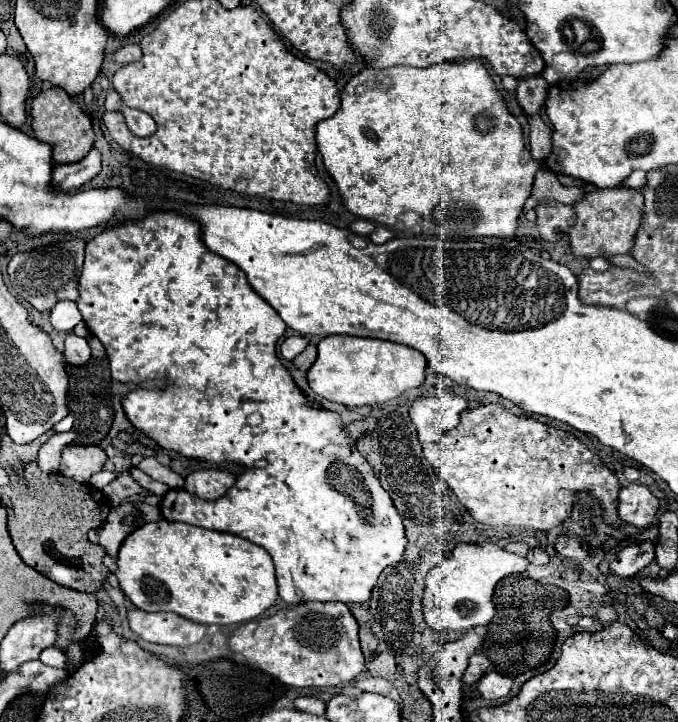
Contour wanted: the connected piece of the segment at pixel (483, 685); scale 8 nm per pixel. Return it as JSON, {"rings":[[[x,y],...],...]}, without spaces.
{"rings":[[[490,671],[486,673],[480,681],[478,681],[478,691],[484,699],[490,699],[490,701],[500,701],[500,699],[506,699],[510,689],[512,689],[512,679],[510,677],[504,677],[496,671]]]}

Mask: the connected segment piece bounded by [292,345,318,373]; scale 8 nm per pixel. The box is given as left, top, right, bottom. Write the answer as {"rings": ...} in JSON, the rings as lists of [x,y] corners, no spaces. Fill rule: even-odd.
{"rings":[[[308,345],[292,363],[296,365],[296,369],[300,369],[302,373],[306,373],[310,367],[312,367],[312,363],[316,361],[316,345]]]}

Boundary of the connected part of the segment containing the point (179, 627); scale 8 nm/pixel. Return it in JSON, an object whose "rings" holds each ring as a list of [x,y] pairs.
{"rings":[[[128,609],[130,629],[144,641],[160,645],[188,647],[204,637],[206,625],[192,623],[174,613],[148,613],[140,609]]]}

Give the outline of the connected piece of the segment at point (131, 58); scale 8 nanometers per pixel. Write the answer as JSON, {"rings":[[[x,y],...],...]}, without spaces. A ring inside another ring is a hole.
{"rings":[[[127,44],[115,53],[115,60],[119,63],[131,63],[139,61],[142,51],[137,44]]]}

